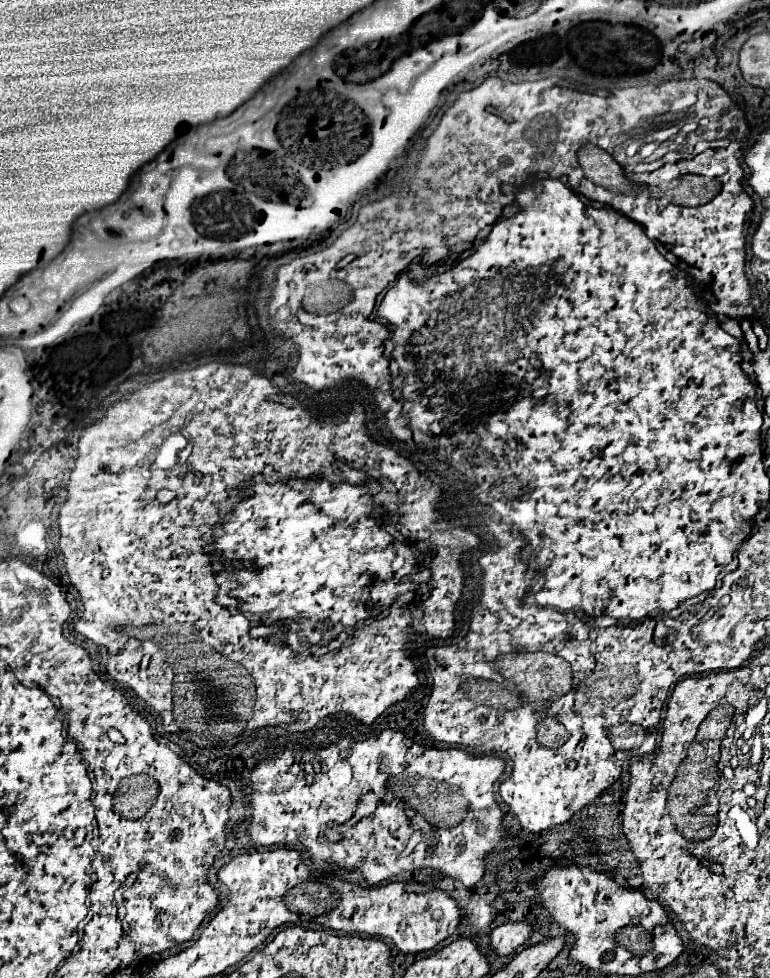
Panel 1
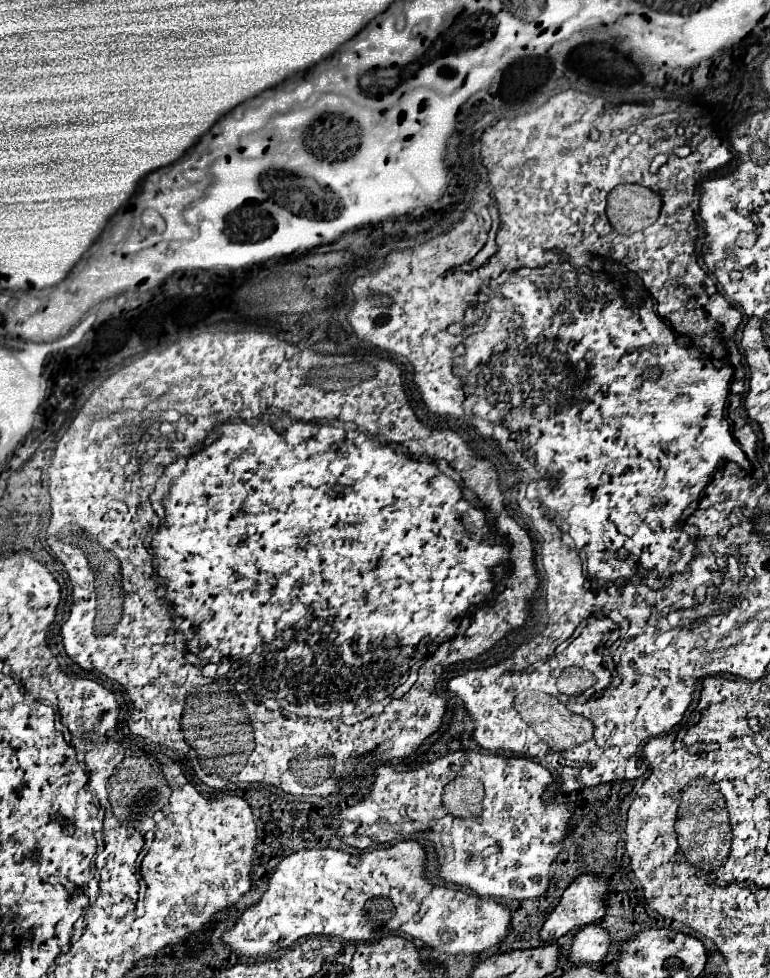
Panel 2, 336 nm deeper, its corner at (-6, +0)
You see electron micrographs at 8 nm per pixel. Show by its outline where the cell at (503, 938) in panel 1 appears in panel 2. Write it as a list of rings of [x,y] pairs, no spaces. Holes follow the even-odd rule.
[[[580,875],[564,891],[560,903],[544,921],[538,937],[552,943],[564,933],[598,921],[604,915],[604,899],[608,895],[606,883],[594,875]]]

